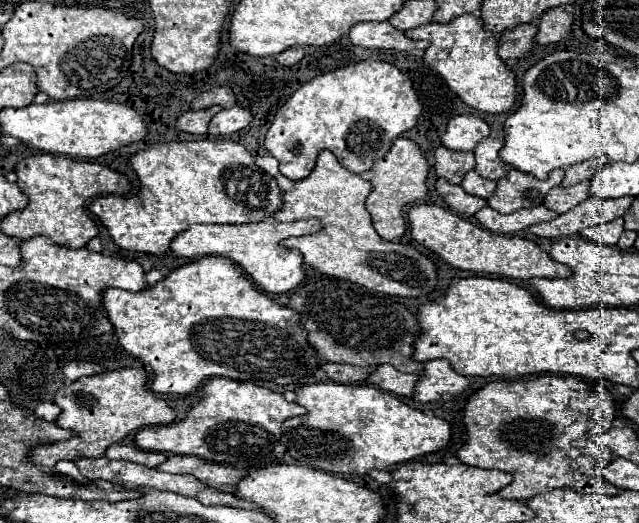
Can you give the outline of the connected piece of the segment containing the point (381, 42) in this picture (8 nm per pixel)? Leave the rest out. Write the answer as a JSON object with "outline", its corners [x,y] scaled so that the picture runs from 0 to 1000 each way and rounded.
{"outline":[[[609,40],[596,44],[559,44],[546,55],[546,75],[552,86],[577,90],[577,94],[615,94],[615,98],[640,98],[640,94],[668,94],[668,78],[646,78],[634,71],[631,59],[618,55]]]}

